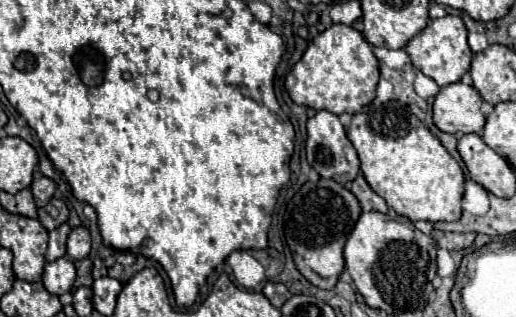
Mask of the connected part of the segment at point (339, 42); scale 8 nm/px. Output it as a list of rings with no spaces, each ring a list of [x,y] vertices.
[[[332,25],[318,39],[312,39],[302,59],[286,75],[286,91],[298,105],[312,107],[316,111],[326,109],[334,115],[356,113],[376,97],[376,85],[380,79],[378,59],[372,45],[366,43],[360,31],[350,25]]]

